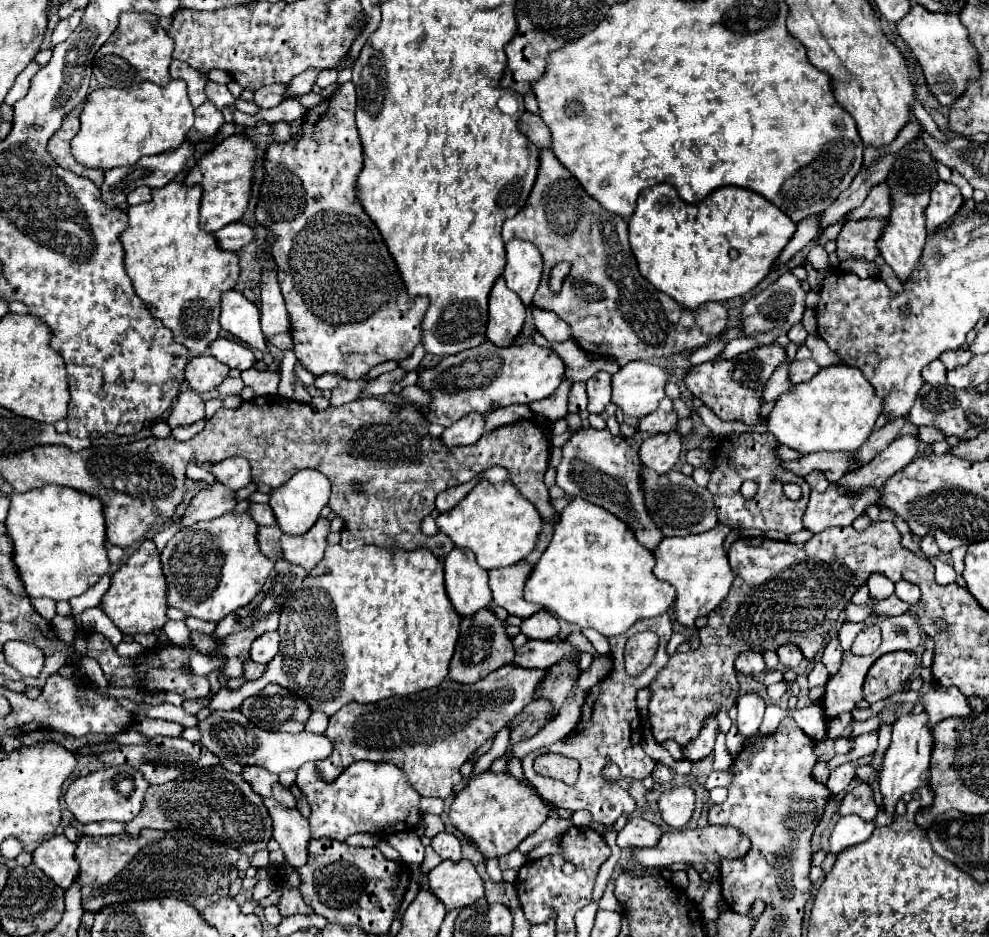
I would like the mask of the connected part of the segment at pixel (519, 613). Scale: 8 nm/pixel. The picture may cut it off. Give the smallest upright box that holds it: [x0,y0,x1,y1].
[488,561,538,619]

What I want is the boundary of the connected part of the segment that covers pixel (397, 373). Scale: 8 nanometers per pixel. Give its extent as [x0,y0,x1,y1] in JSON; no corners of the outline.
[364,367,408,397]

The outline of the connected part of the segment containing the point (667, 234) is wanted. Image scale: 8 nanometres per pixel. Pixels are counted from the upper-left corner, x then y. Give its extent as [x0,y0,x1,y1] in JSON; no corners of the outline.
[628,183,796,309]

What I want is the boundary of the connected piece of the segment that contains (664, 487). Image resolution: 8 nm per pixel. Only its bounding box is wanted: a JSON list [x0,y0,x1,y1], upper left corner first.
[640,467,718,537]

